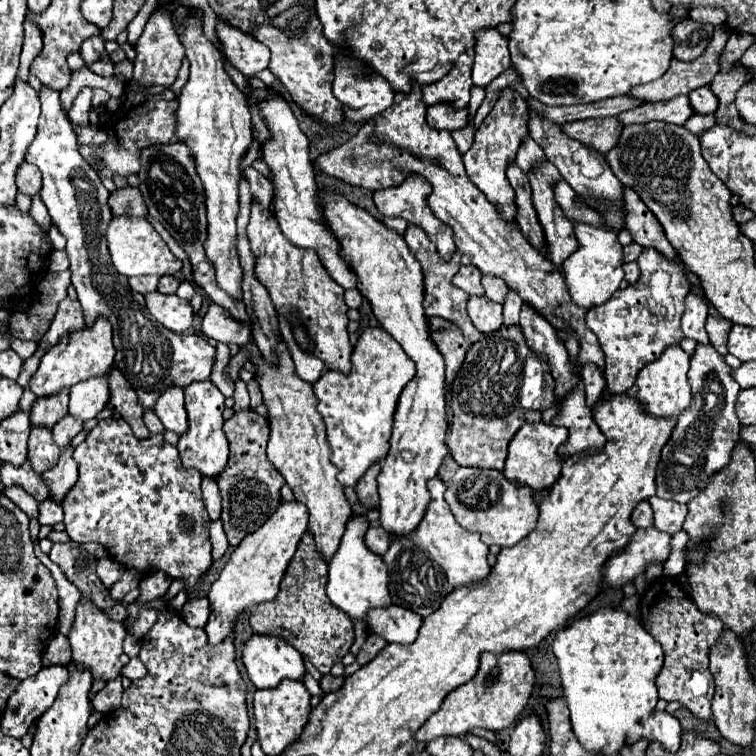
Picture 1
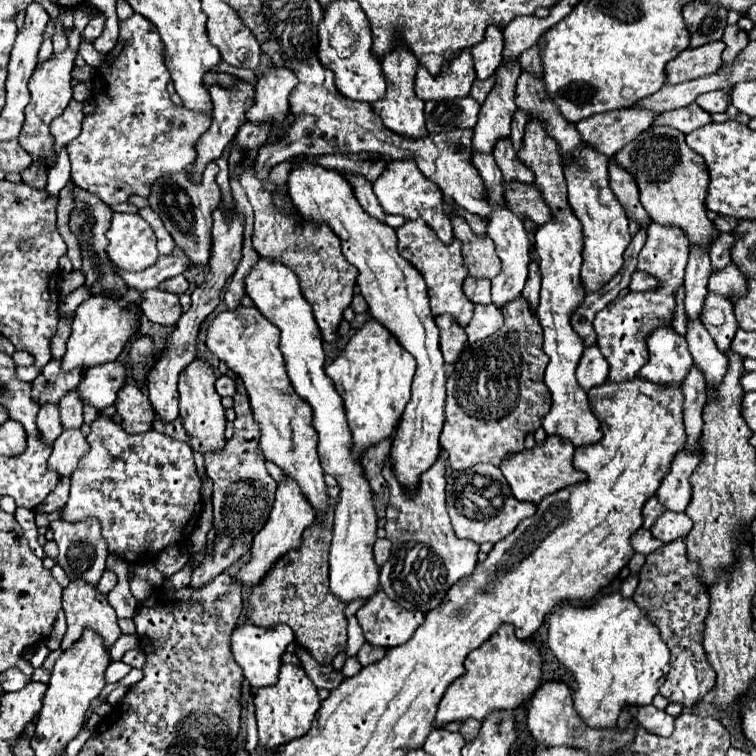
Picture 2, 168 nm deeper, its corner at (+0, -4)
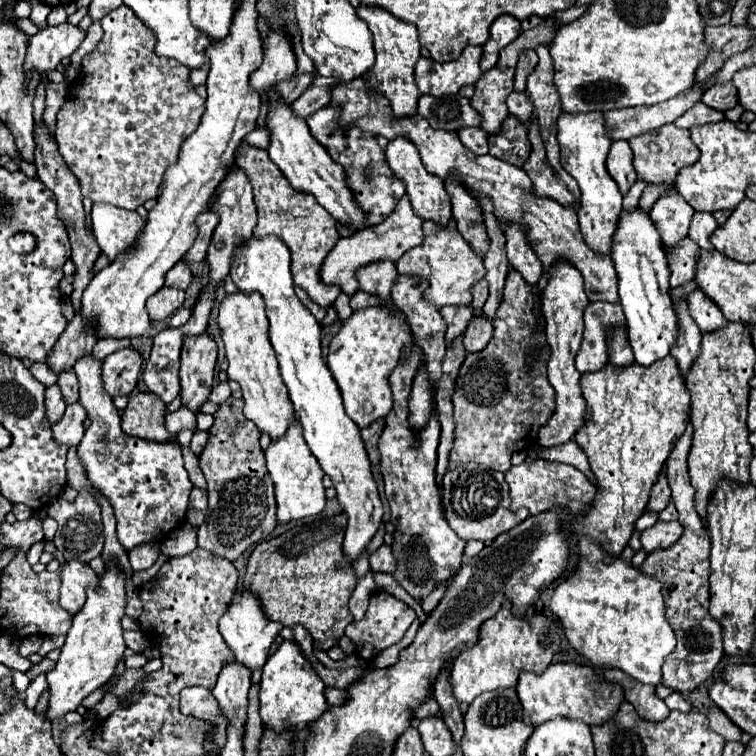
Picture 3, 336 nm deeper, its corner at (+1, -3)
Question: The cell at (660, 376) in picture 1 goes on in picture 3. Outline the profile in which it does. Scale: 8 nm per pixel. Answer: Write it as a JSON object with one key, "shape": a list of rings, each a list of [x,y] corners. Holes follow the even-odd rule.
{"shape":[[[639,206],[631,212],[623,210],[619,216],[619,228],[613,234],[611,260],[619,276],[619,298],[627,318],[629,342],[635,354],[635,362],[641,366],[651,366],[669,354],[669,348],[677,338],[677,318],[671,308],[669,296],[669,268],[667,258],[661,248],[659,232],[649,218],[649,212]]]}

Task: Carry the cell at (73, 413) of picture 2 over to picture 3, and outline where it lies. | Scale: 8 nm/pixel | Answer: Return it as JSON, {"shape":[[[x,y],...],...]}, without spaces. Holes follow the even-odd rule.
{"shape":[[[65,370],[63,374],[59,374],[57,384],[59,384],[67,404],[73,404],[73,402],[79,400],[79,394],[77,394],[77,376],[75,376],[73,370]]]}

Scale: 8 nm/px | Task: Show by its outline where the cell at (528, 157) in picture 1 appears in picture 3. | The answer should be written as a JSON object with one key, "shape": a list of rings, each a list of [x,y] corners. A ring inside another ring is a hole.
{"shape":[[[513,90],[507,98],[507,108],[509,108],[509,114],[517,116],[521,122],[527,122],[531,116],[531,100],[527,98],[527,92]]]}

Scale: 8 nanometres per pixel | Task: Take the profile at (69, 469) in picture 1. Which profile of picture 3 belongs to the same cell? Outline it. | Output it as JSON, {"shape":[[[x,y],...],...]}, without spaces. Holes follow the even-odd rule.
{"shape":[[[73,402],[71,406],[67,406],[63,418],[51,426],[53,438],[65,446],[77,446],[85,434],[85,418],[87,412],[83,410],[83,406],[79,402]]]}

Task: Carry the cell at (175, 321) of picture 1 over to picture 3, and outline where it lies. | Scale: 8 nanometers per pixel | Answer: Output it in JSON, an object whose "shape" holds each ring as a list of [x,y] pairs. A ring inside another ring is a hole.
{"shape":[[[161,288],[147,300],[147,312],[151,320],[167,320],[183,306],[185,292],[179,288]]]}

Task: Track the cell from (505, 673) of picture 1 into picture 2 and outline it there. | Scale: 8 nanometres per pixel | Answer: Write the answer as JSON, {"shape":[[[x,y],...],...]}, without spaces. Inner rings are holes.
{"shape":[[[502,625],[500,631],[496,631],[482,647],[466,657],[466,675],[456,679],[446,689],[434,717],[434,729],[440,729],[452,721],[482,721],[492,711],[510,711],[522,707],[528,697],[532,697],[534,691],[540,687],[540,663],[542,659],[538,647],[532,641],[516,639],[516,635],[512,633],[512,625]]]}

